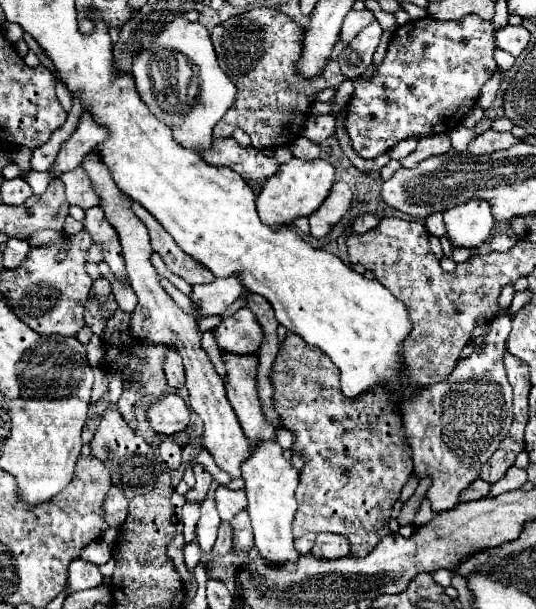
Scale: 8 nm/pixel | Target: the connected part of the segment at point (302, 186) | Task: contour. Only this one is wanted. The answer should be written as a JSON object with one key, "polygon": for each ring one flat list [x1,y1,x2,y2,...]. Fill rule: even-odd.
{"polygon":[[291,158,291,162,283,164,277,174,267,178,265,186,257,194,257,212,263,224,269,228,289,226,299,216,311,216,327,198,331,186,335,182,335,170,325,160,303,162,299,158]]}

